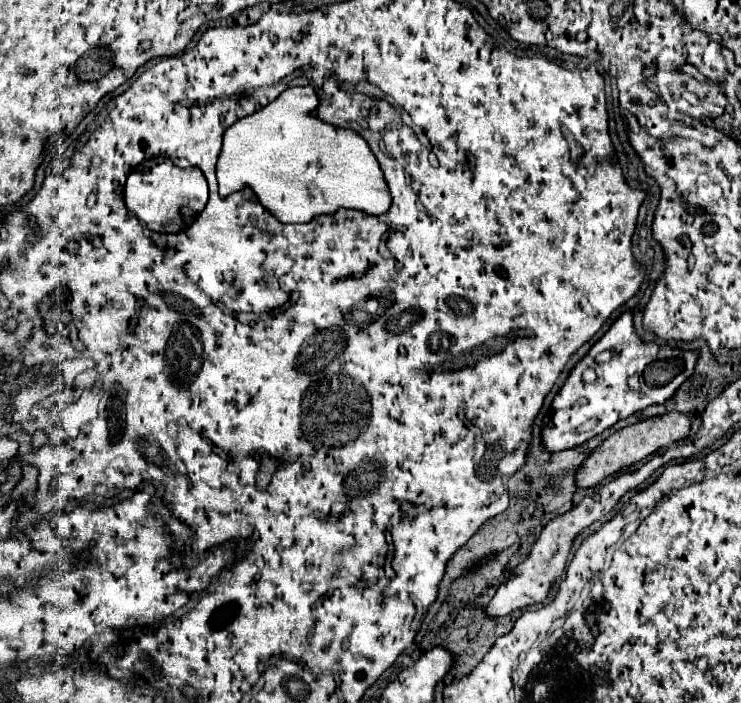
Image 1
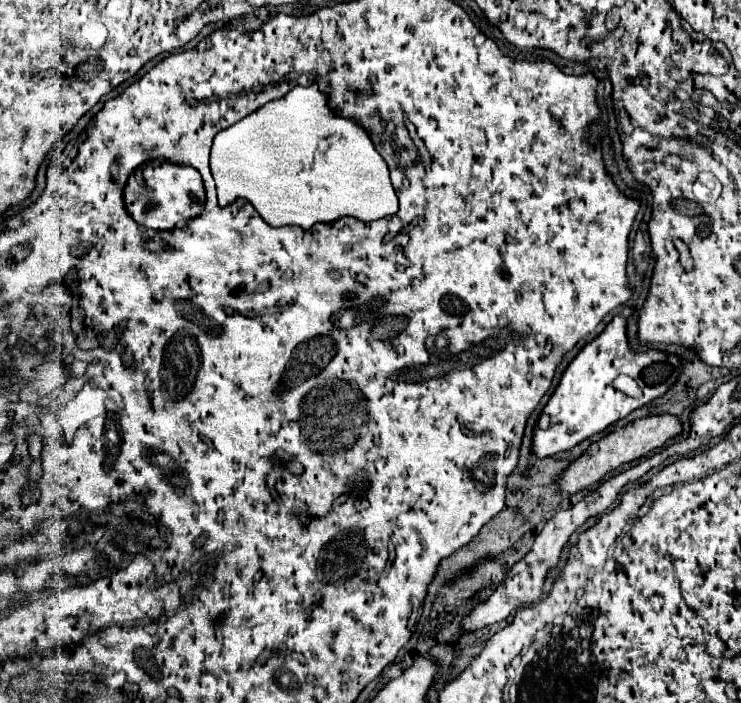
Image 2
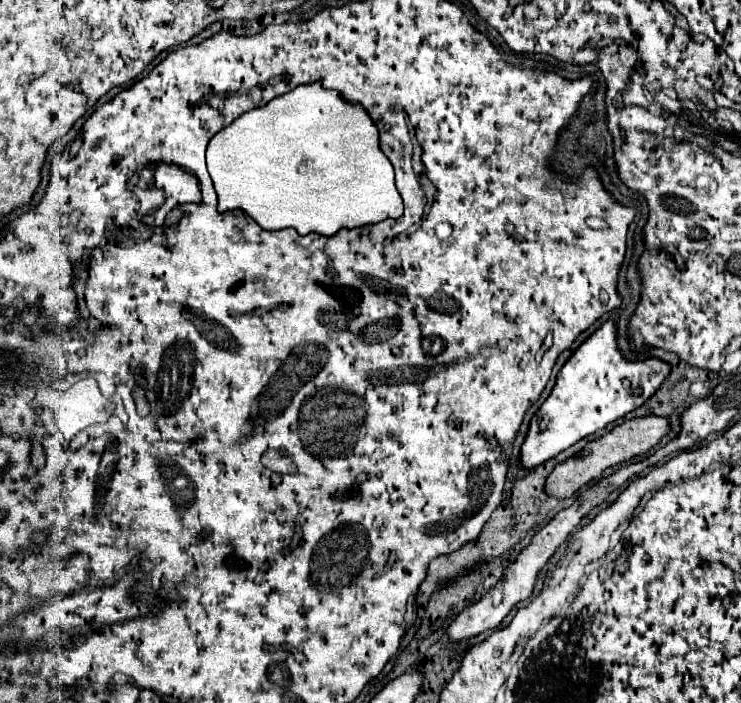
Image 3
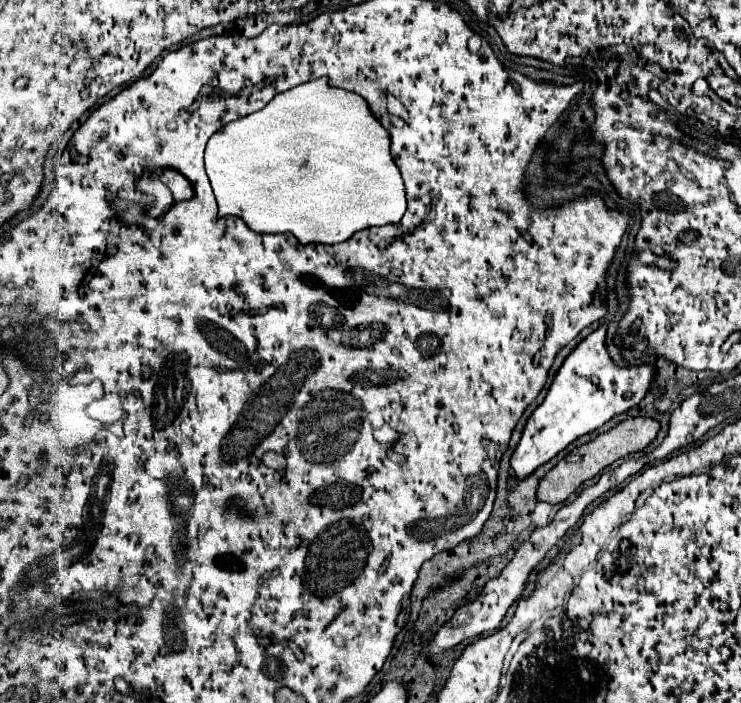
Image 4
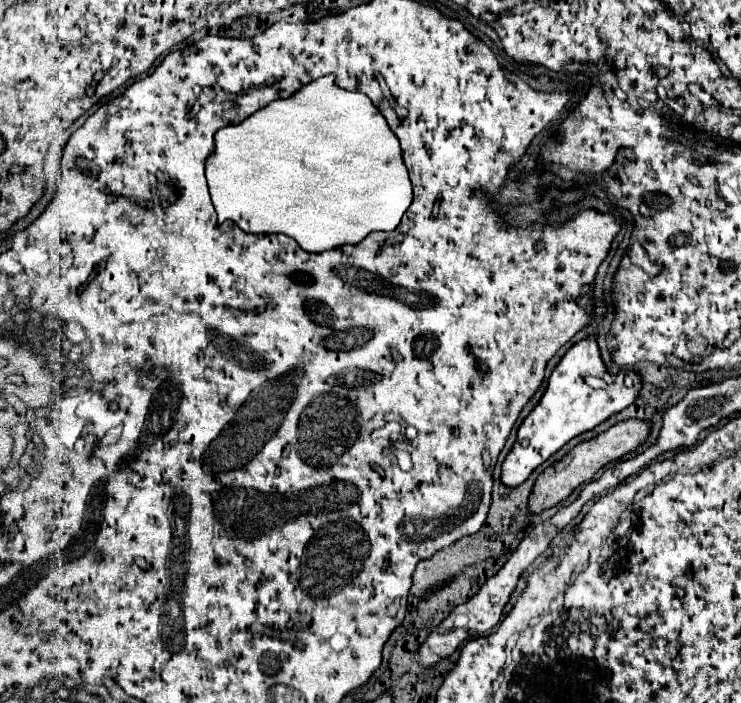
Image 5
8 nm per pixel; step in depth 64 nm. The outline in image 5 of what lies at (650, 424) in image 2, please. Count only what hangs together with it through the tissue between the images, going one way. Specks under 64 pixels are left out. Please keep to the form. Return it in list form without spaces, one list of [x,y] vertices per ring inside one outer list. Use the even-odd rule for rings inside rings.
[[[624,420],[614,424],[612,428],[608,428],[606,432],[598,434],[596,438],[578,444],[574,450],[570,450],[562,460],[558,460],[554,466],[548,466],[536,480],[532,496],[530,496],[530,512],[532,514],[540,514],[546,508],[552,508],[556,504],[560,504],[562,500],[566,500],[580,484],[590,482],[606,464],[630,454],[632,450],[636,450],[638,446],[642,446],[650,434],[650,424],[646,420]]]

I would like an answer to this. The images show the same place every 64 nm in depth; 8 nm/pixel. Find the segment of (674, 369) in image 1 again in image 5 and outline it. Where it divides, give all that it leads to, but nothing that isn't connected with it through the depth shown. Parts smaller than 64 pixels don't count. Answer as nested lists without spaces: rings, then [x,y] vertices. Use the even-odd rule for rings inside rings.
[[[598,334],[576,342],[564,354],[560,364],[552,372],[542,400],[528,414],[528,418],[520,424],[518,440],[502,464],[502,482],[506,486],[514,488],[522,484],[542,462],[546,462],[552,454],[556,454],[572,438],[596,428],[598,424],[608,420],[612,414],[618,414],[624,408],[628,408],[632,402],[636,402],[640,388],[642,388],[640,376],[632,370],[610,374],[610,370],[606,368],[600,356],[600,348],[596,340],[598,340]],[[588,376],[604,380],[606,388],[588,386],[586,382]]]

